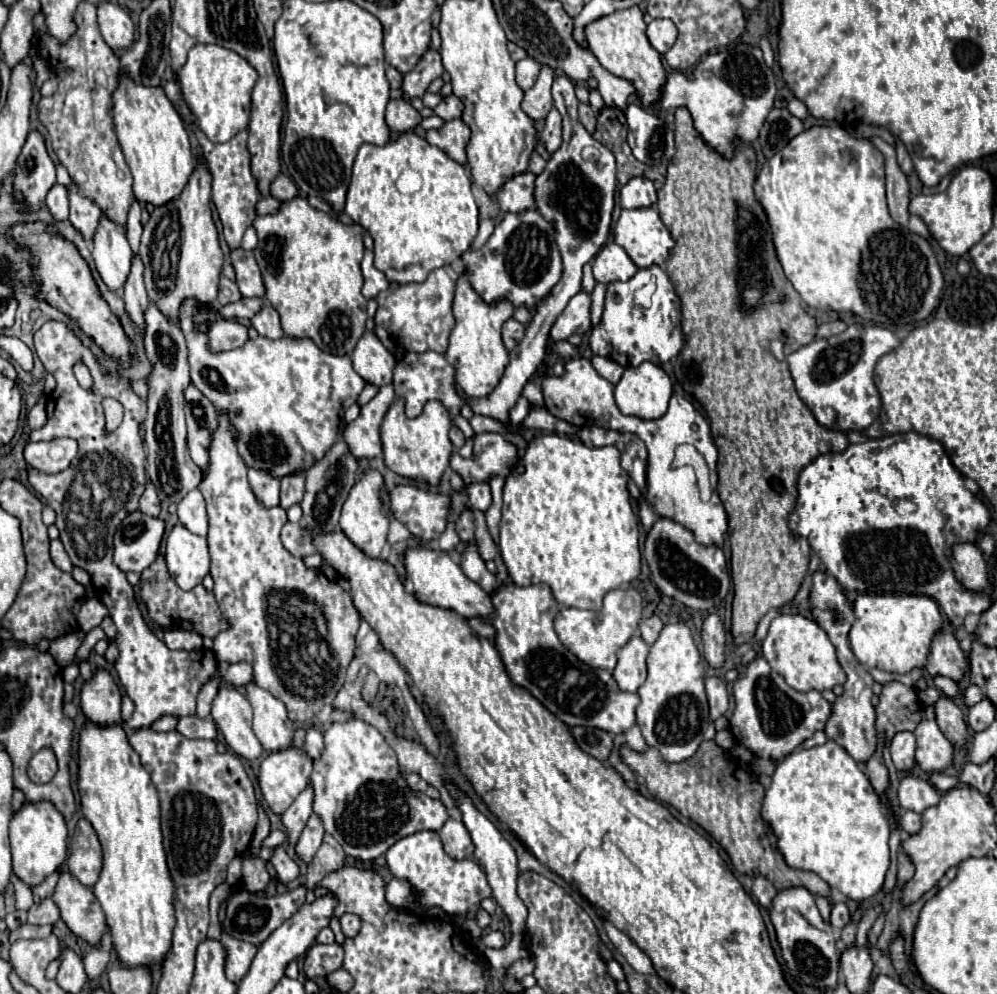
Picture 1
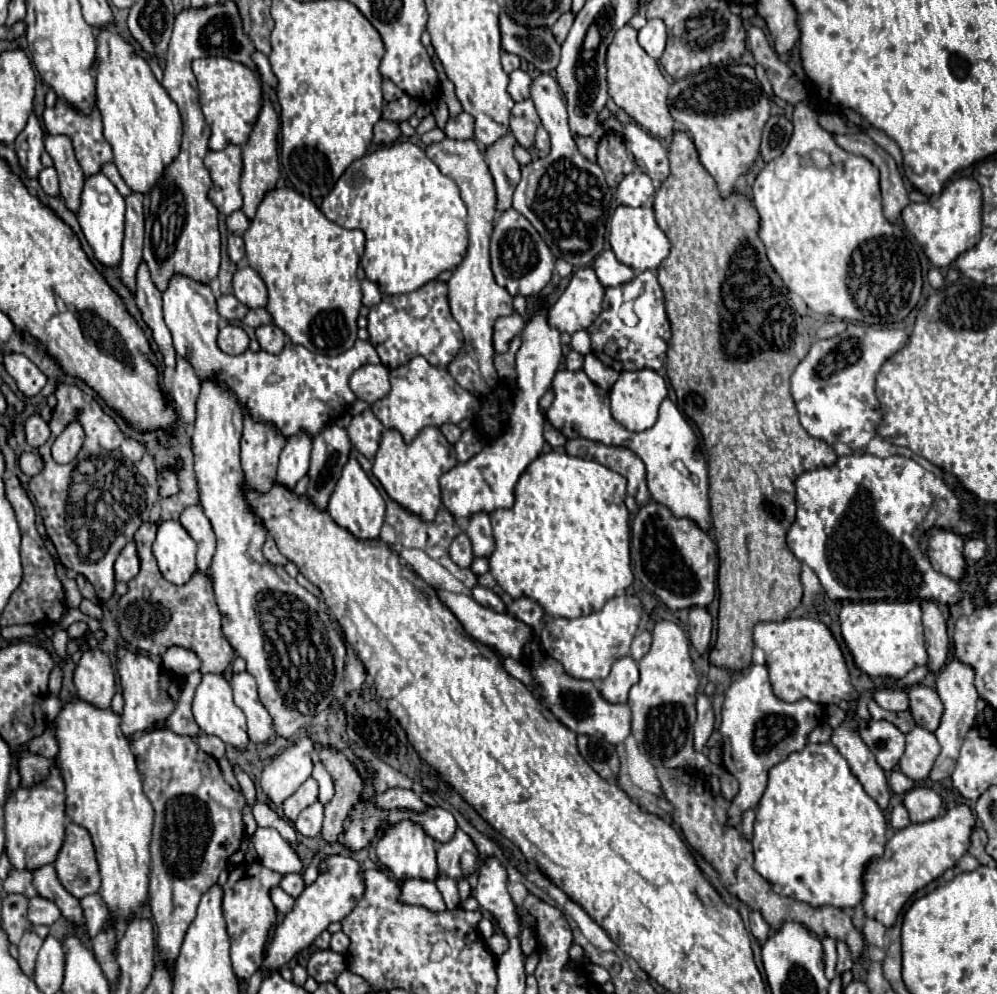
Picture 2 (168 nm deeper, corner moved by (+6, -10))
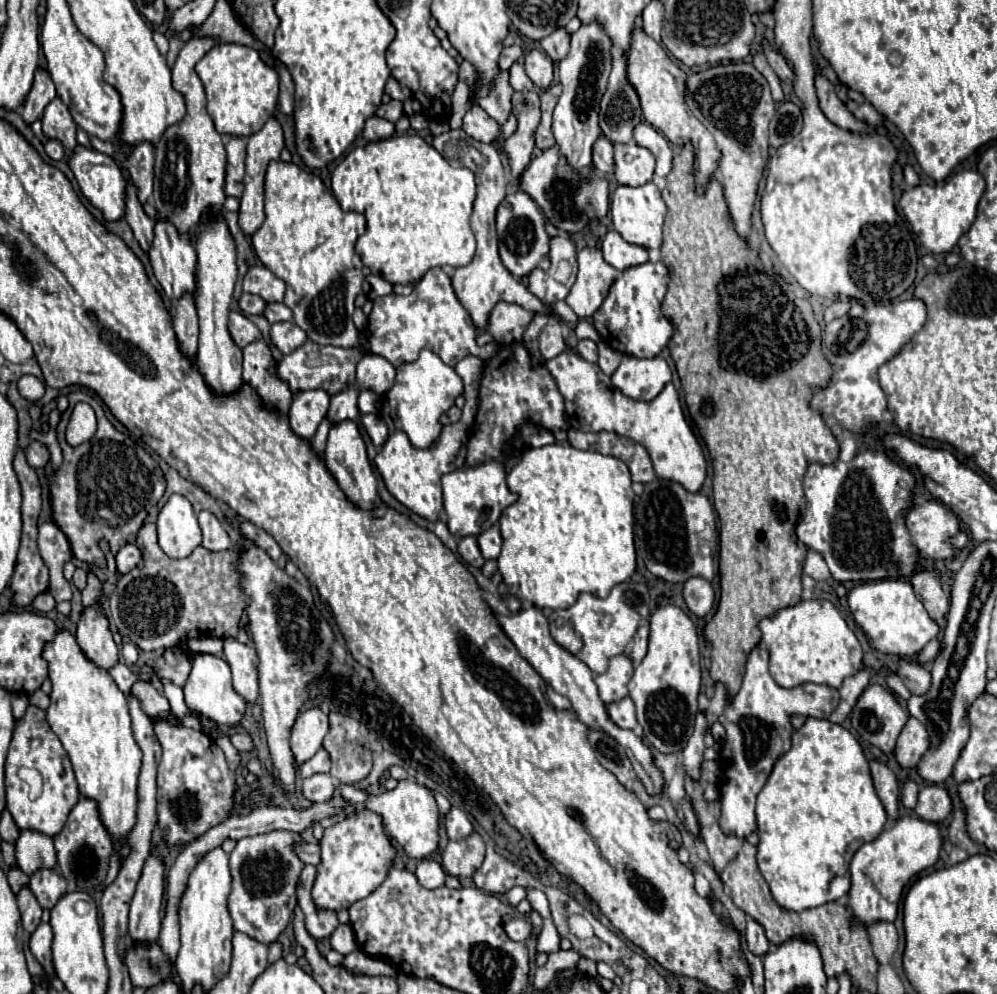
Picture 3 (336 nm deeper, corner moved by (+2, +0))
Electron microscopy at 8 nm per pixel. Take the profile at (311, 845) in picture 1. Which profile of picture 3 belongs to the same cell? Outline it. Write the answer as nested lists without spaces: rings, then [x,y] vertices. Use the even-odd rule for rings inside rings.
[[[325,773],[313,775],[309,779],[303,779],[301,793],[311,803],[323,803],[323,801],[333,797],[333,793],[335,793],[335,781],[333,781],[331,775],[325,775]]]

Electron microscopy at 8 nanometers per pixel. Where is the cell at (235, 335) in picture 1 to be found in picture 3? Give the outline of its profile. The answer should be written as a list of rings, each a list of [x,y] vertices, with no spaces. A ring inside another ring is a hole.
[[[231,311],[231,315],[229,315],[229,333],[231,333],[235,345],[243,349],[257,339],[259,329],[243,313]]]

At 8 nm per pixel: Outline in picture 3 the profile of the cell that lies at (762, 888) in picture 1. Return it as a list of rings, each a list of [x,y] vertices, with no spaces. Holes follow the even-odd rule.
[[[749,919],[747,923],[747,947],[755,955],[765,955],[769,949],[769,939],[765,937],[763,925],[759,925],[755,919]]]

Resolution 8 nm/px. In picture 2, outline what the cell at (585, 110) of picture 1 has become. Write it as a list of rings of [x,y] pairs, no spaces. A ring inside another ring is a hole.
[[[579,137],[579,141],[577,141],[577,147],[579,147],[579,151],[581,151],[581,155],[585,157],[585,159],[589,159],[589,161],[597,161],[597,143],[591,139],[591,137]]]

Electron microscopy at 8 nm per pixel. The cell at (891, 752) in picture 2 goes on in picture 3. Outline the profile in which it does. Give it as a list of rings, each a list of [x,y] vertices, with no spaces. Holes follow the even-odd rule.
[[[881,685],[867,687],[851,713],[851,725],[859,737],[879,747],[885,755],[893,753],[907,719],[909,715],[899,705],[897,697]]]

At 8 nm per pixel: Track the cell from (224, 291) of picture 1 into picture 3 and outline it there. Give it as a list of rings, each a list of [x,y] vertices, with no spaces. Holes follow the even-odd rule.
[[[243,293],[241,299],[237,301],[237,305],[239,305],[239,309],[241,309],[245,315],[261,315],[267,303],[265,303],[261,297],[257,297],[257,295]]]

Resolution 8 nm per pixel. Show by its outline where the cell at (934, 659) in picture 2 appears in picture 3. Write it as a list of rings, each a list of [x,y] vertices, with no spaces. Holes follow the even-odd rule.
[[[931,569],[917,571],[911,577],[911,585],[917,593],[917,599],[925,605],[927,613],[931,615],[931,619],[943,629],[945,617],[947,617],[947,611],[949,611],[949,597],[943,593],[941,581],[937,579],[937,575]]]

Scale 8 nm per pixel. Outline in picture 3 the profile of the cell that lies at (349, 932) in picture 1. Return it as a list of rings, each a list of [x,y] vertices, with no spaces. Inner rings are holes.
[[[339,925],[331,935],[331,947],[341,955],[349,955],[351,951],[355,951],[357,943],[355,943],[353,929],[349,925]]]

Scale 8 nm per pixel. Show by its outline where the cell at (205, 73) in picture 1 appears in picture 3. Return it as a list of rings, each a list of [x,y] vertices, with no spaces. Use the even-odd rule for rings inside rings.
[[[219,43],[195,67],[207,93],[207,111],[213,117],[219,135],[249,137],[259,131],[265,121],[277,111],[279,77],[267,67],[253,47],[239,43]]]

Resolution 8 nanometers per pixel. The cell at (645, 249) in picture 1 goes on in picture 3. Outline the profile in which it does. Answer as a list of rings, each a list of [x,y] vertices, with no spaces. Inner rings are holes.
[[[649,181],[641,187],[625,187],[619,185],[615,189],[615,193],[611,195],[611,217],[613,217],[613,225],[615,231],[633,245],[641,245],[647,251],[651,249],[659,249],[663,243],[663,219],[667,213],[667,205],[661,199],[661,191]]]

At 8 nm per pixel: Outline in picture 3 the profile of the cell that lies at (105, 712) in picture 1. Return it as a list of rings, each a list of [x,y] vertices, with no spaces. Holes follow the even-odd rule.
[[[99,603],[83,611],[75,637],[77,637],[81,651],[97,667],[103,667],[105,671],[109,671],[111,667],[119,663],[119,649],[113,641],[109,621],[103,617]]]

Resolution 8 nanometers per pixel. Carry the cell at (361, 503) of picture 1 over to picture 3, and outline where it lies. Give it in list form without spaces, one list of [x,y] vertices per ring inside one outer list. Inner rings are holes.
[[[343,421],[339,425],[333,425],[329,431],[329,439],[327,439],[327,449],[325,449],[325,467],[329,469],[329,473],[337,479],[341,491],[345,493],[345,497],[361,509],[375,509],[377,505],[377,479],[375,473],[371,469],[371,463],[367,459],[367,451],[365,451],[365,443],[359,435],[357,423],[353,421]]]

